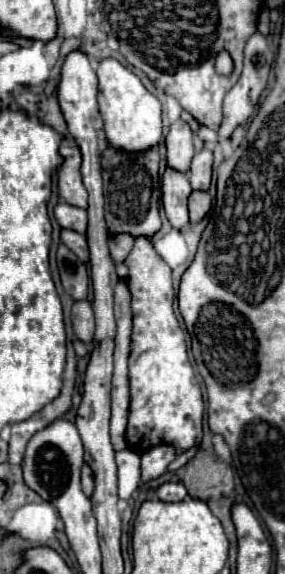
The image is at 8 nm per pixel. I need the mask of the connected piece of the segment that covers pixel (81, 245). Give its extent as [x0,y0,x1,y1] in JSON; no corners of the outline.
[62,229,89,263]

